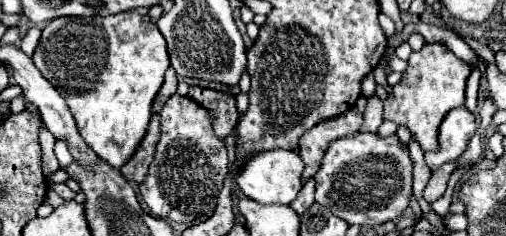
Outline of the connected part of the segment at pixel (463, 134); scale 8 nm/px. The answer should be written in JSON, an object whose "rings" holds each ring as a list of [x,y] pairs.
{"rings":[[[464,106],[448,112],[440,126],[440,136],[438,136],[440,150],[424,154],[428,168],[436,170],[444,162],[456,160],[466,150],[474,132],[476,132],[476,118],[472,112],[468,112]]]}

